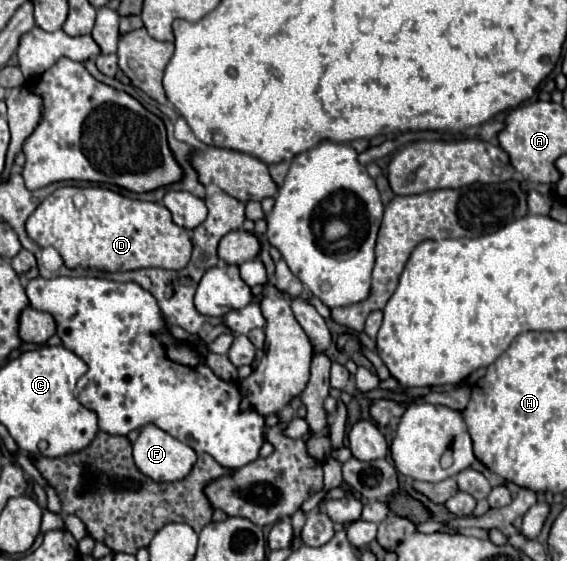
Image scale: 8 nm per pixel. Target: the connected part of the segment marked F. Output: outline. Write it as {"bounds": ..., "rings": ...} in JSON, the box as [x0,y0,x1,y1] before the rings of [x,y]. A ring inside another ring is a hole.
{"bounds":[132,424,196,482],"rings":[[[154,424],[140,430],[140,436],[132,448],[138,470],[154,482],[184,480],[196,464],[196,452],[190,446],[162,432]]]}

